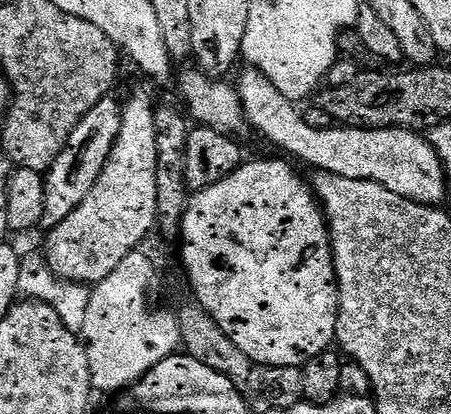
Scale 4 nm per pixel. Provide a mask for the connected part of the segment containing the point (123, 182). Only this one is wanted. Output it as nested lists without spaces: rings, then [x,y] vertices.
[[[138,89],[130,98],[125,98],[116,147],[112,147],[100,179],[96,179],[92,191],[88,191],[88,199],[84,199],[64,223],[49,230],[44,256],[56,276],[94,287],[112,275],[128,255],[135,253],[150,232],[155,232],[158,224],[157,142],[156,104],[144,90]]]

